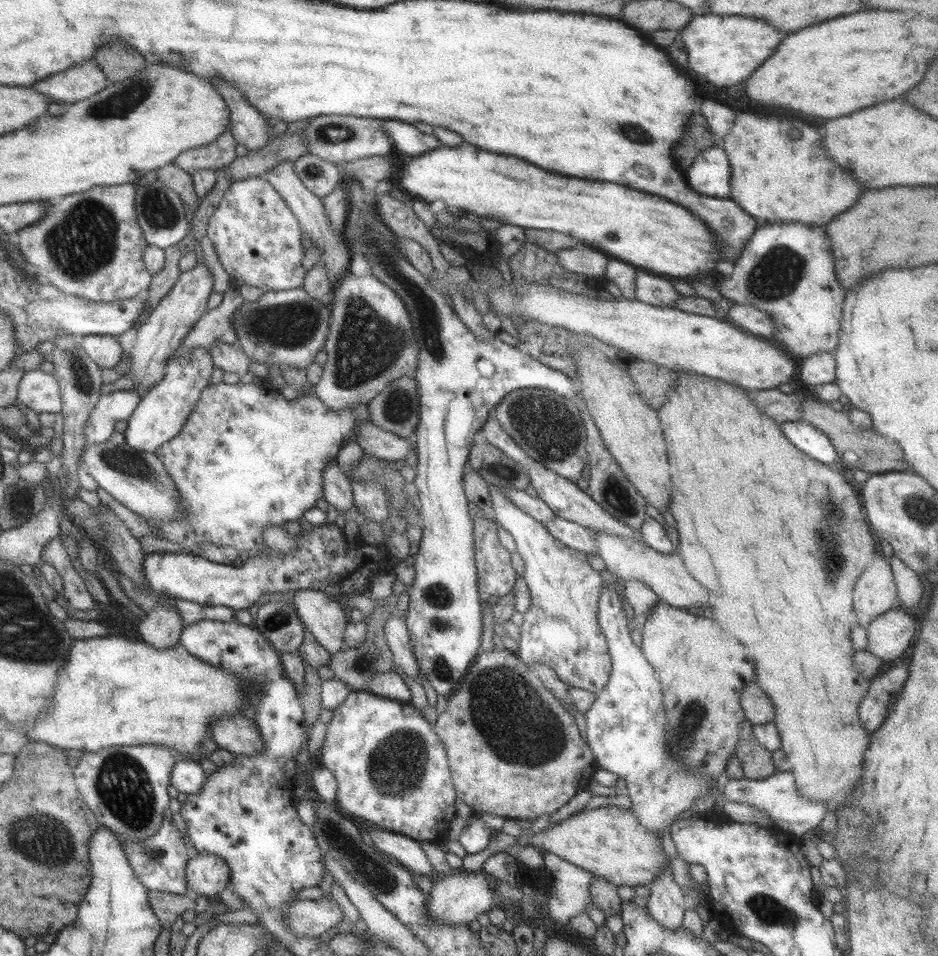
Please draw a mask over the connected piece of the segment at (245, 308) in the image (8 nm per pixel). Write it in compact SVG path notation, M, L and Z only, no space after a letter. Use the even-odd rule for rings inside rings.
M303 287L265 292L258 300L242 301L232 313L231 325L236 344L251 362L274 364L284 368L305 369L316 360L316 354L325 348L330 333L331 309L328 301L312 298Z

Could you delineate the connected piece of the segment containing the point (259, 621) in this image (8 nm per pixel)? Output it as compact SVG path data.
M266 601L257 610L254 626L280 653L297 652L303 644L305 624L292 601Z

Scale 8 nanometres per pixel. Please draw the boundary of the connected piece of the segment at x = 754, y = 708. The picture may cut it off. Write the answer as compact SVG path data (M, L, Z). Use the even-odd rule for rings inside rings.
M756 683L741 690L740 704L746 720L753 725L770 723L774 718L772 701Z

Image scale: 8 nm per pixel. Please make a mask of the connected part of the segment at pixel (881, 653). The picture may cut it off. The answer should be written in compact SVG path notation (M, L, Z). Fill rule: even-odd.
M892 607L865 627L868 650L882 660L894 660L906 652L916 636L916 617L902 607Z

